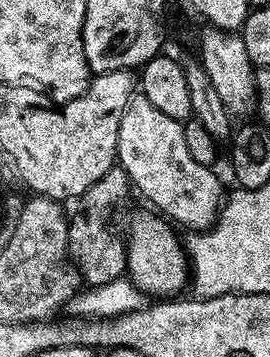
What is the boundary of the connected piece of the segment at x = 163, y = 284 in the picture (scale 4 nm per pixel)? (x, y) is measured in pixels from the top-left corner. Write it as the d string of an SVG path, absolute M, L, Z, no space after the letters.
M152 211L147 212L136 213L128 221L126 277L133 287L149 298L172 299L183 294L180 292L186 289L190 281L190 262L186 245L182 237L180 241L179 235L175 233L177 230L163 216Z

